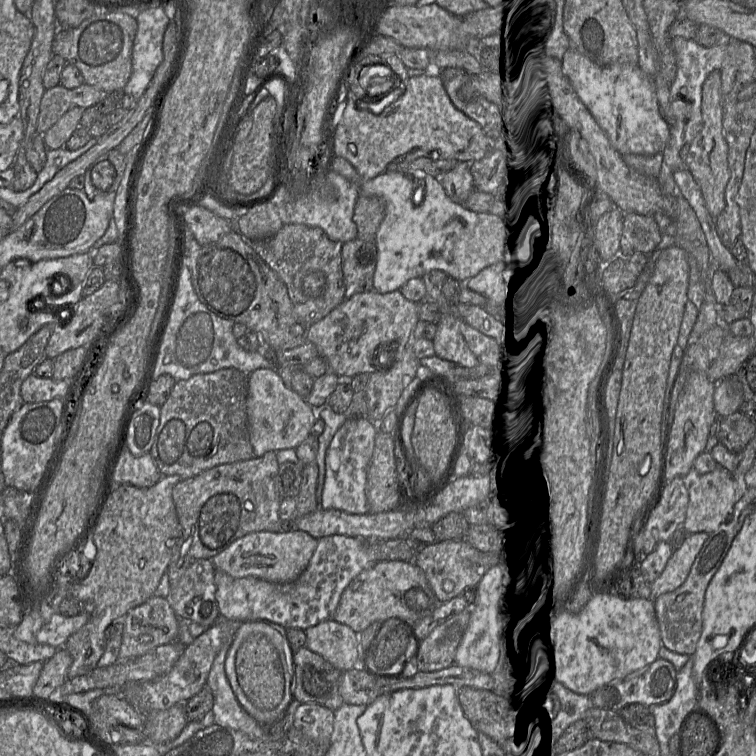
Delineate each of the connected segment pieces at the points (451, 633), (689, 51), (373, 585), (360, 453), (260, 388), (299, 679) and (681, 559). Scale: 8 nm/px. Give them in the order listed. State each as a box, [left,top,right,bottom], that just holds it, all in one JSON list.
[[416,596,473,671],[666,38,727,162],[331,560,439,633],[320,417,377,514],[246,368,317,457],[293,646,344,710],[649,533,708,600]]

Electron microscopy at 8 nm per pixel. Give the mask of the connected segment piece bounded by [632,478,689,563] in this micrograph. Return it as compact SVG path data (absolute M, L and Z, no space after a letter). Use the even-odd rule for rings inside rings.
M675 479L665 485L658 505L651 511L645 527L634 537L634 561L642 562L661 542L668 542L682 529L689 502L688 481Z

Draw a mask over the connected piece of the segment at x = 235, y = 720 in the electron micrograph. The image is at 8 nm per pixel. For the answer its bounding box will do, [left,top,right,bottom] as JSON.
[205,645,267,738]

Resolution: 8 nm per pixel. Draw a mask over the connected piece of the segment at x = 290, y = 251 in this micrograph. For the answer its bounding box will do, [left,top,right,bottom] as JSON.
[247,224,346,329]

